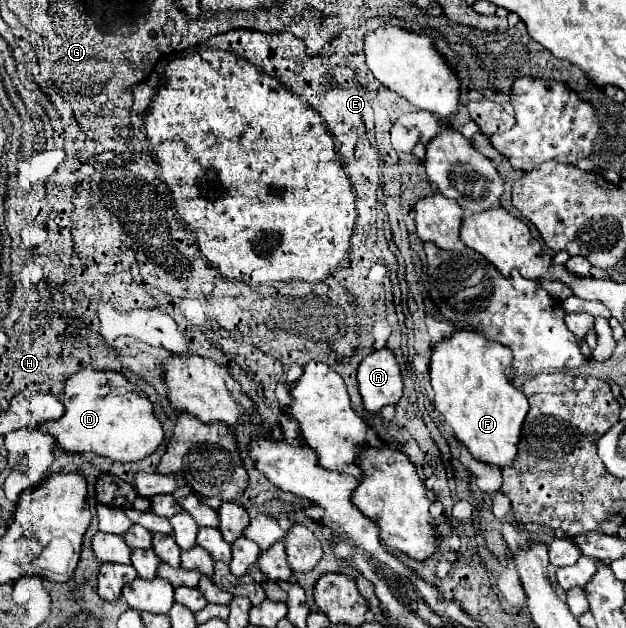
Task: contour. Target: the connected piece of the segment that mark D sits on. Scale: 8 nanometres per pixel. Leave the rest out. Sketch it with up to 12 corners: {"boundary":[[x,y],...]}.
{"boundary":[[122,373],[66,381],[66,413],[42,423],[68,453],[130,463],[164,429]]}

